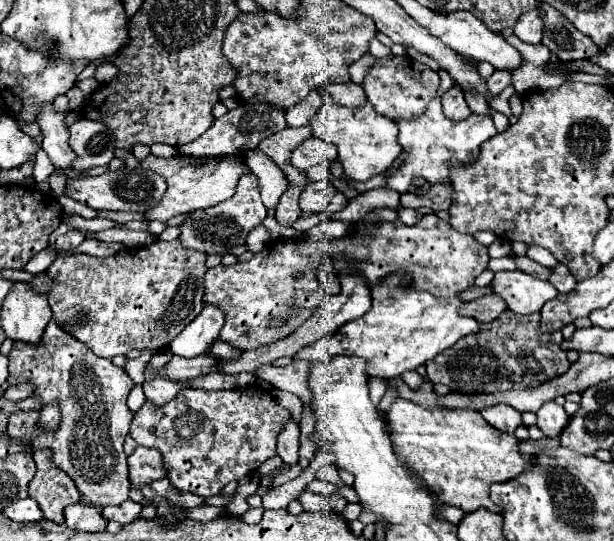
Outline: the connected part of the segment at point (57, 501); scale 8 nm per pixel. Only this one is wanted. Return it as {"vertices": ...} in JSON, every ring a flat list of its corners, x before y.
{"vertices":[[36,450,32,458,36,462,36,474,28,486,28,496,38,502,46,520,64,524,64,508,80,502,80,492,68,474,60,474,52,466,48,450]]}

